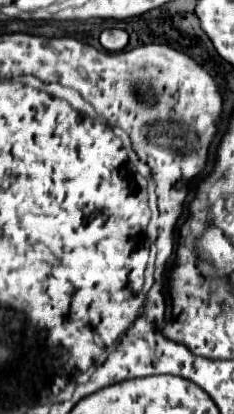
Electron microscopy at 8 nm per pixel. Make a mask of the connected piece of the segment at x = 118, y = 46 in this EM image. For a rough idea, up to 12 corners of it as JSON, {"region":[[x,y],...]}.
{"region":[[105,29],[99,39],[107,51],[129,43],[123,29]]}

